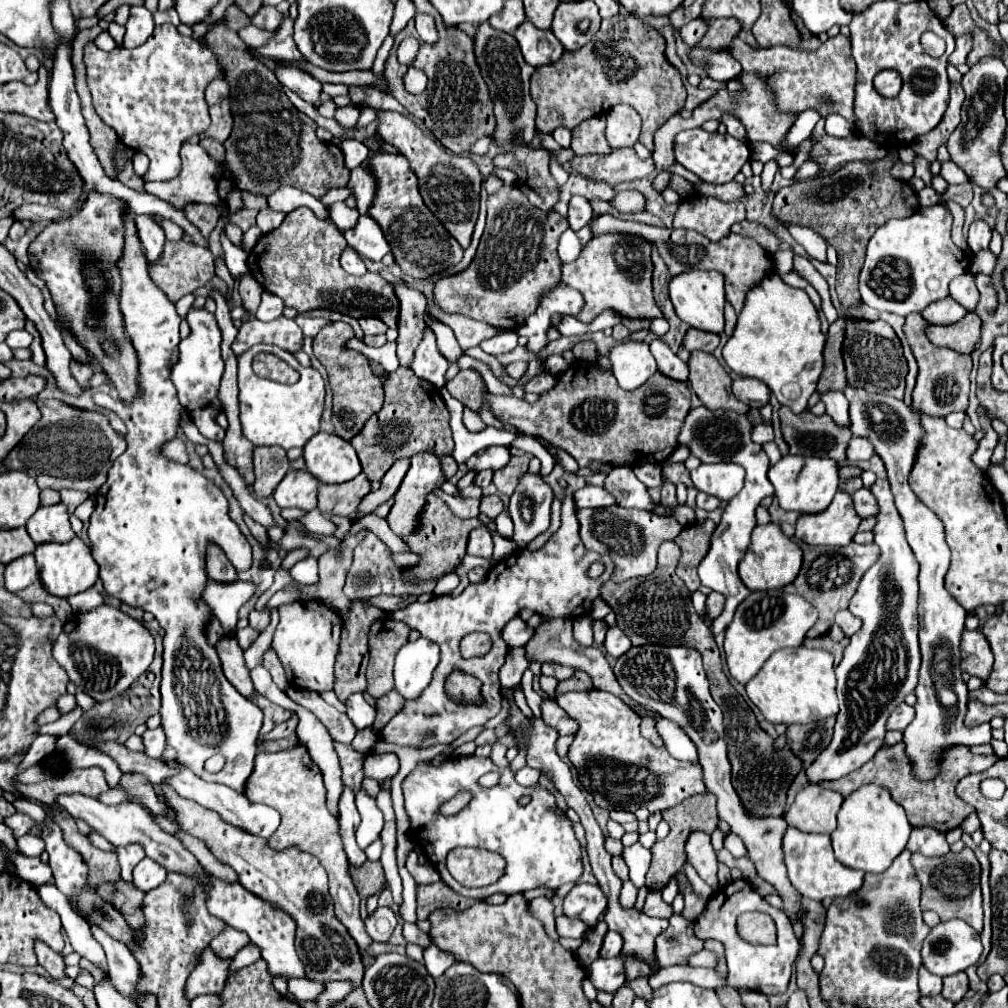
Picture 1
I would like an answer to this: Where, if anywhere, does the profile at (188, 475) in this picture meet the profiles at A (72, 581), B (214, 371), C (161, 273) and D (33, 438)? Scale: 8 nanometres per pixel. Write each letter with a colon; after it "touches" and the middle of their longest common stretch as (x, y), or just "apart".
A: touches (95, 561)
B: touches (170, 377)
C: touches (157, 286)
D: touches (112, 465)

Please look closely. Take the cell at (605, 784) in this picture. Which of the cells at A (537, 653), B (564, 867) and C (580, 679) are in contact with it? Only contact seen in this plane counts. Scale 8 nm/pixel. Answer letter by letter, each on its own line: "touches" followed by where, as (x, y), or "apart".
A: touches (615, 696)
B: apart
C: touches (575, 690)

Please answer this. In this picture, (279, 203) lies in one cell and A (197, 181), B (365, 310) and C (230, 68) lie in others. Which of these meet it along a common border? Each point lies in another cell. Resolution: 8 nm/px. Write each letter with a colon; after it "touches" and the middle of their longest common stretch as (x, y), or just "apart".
A: apart
B: touches (311, 209)
C: touches (296, 188)

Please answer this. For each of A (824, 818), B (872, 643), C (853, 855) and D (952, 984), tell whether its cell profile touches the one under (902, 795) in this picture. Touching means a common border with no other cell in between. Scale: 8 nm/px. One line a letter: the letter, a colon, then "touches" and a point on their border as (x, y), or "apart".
A: touches (831, 789)
B: touches (853, 770)
C: touches (890, 796)
D: apart

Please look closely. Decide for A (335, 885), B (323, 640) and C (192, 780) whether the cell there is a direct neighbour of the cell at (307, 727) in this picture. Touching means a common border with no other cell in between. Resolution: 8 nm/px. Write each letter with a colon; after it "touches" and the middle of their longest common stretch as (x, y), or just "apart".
A: touches (322, 778)
B: apart
C: apart

